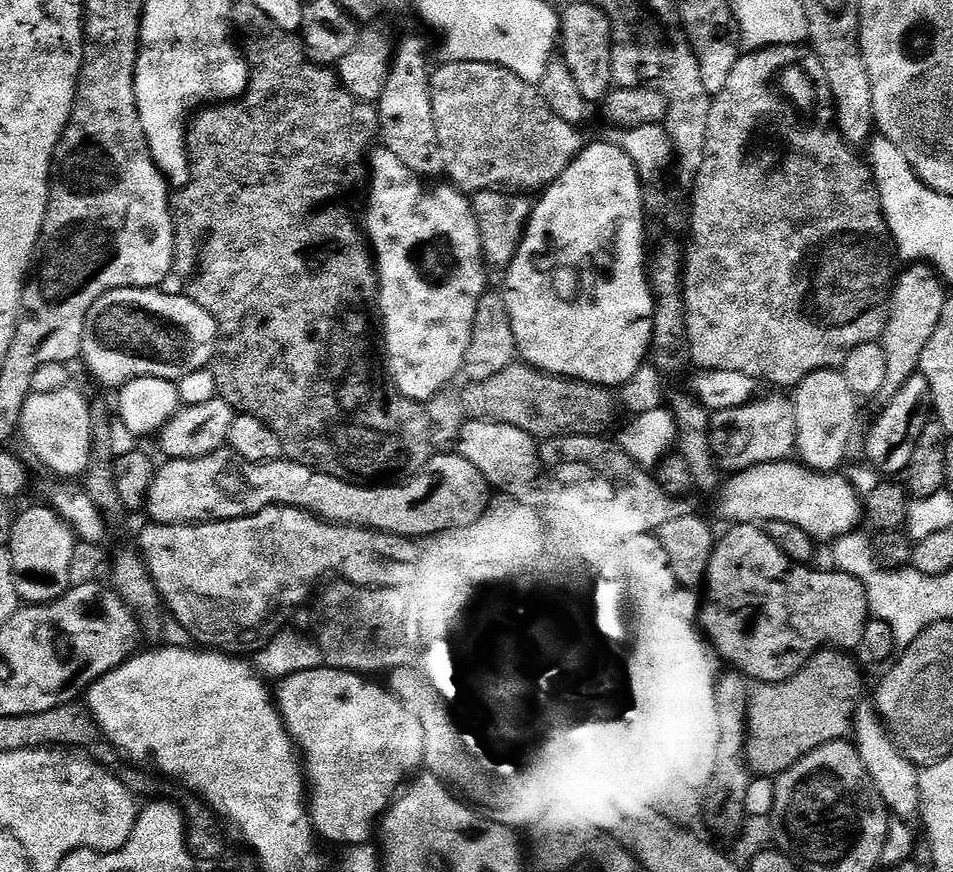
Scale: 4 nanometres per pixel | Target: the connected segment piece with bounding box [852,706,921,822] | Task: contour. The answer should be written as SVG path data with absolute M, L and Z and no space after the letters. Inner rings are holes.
M865 706L859 707L853 722L854 743L859 750L875 788L882 794L889 811L899 819L911 821L919 815L921 804L921 782L919 767L915 765L895 742L883 719Z

